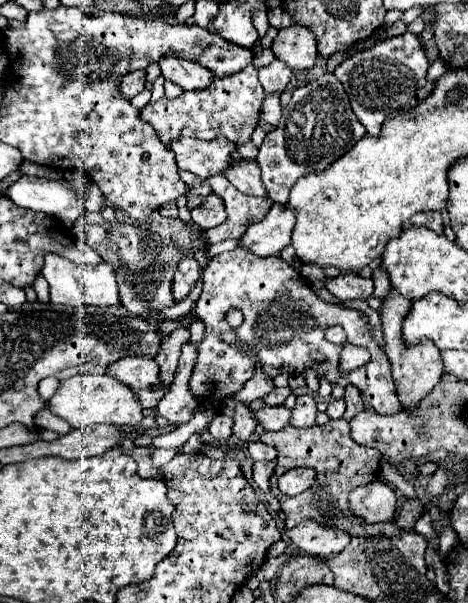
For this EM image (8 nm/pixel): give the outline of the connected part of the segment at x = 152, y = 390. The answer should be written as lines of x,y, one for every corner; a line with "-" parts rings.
125,357
107,367
107,375
123,381
123,385
127,385
135,393
143,409
157,407
159,399
163,397
157,371
159,369
155,365
155,359
151,357

